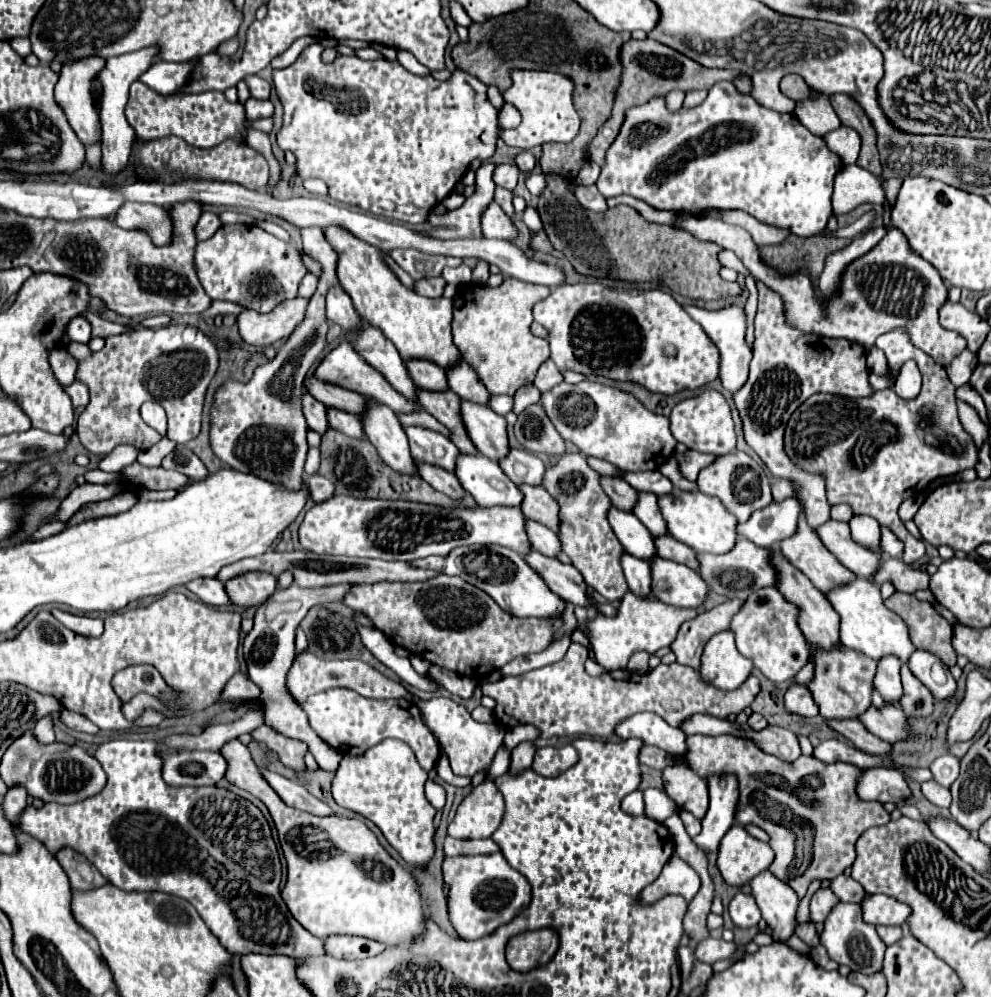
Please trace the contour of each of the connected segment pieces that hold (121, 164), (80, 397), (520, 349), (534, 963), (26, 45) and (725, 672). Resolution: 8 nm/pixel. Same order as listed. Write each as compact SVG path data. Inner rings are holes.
M150 45L150 47L140 49L136 53L112 57L112 59L106 61L106 67L98 75L102 79L102 85L104 85L104 97L102 97L102 105L100 105L102 171L108 177L116 177L118 173L122 173L128 167L128 159L130 159L130 153L132 153L132 141L134 141L134 129L128 125L128 121L124 117L124 107L128 103L128 89L142 73L146 73L146 69L150 65L154 65L158 61L158 53L160 53L160 47Z
M74 381L70 387L64 387L64 389L70 395L74 407L86 407L88 405L90 397L88 397L88 387L86 385L80 385L78 381Z
M504 279L498 287L472 287L470 301L464 301L462 309L454 309L454 345L492 395L514 395L518 387L534 381L538 367L550 357L548 341L530 333L532 307L548 295L550 289L544 285Z
M538 929L516 935L508 941L506 959L514 971L532 971L546 965L558 949L558 935L554 929Z
M16 37L16 39L12 39L12 41L10 41L10 45L12 45L12 49L14 49L18 55L22 55L22 57L26 57L26 55L30 55L30 53L32 53L32 45L30 45L30 39L24 39L24 37Z
M730 631L716 633L704 647L700 677L704 683L714 685L724 691L740 687L752 671L752 661L742 657L734 645Z

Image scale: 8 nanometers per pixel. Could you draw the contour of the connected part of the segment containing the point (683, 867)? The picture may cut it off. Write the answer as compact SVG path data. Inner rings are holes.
M672 855L668 865L664 865L660 877L643 889L640 899L643 904L650 905L667 894L681 895L690 902L700 889L700 877L690 869L686 861Z

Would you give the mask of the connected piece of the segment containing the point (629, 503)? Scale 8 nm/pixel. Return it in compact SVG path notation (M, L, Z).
M602 477L602 485L604 485L604 491L608 491L608 497L612 497L614 507L618 507L620 511L632 513L634 505L638 503L638 491L632 485L612 477Z

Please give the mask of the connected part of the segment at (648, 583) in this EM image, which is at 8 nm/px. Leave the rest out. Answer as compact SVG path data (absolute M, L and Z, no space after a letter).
M624 553L622 569L628 581L628 587L638 597L652 597L652 571L650 563L644 563L628 553Z

